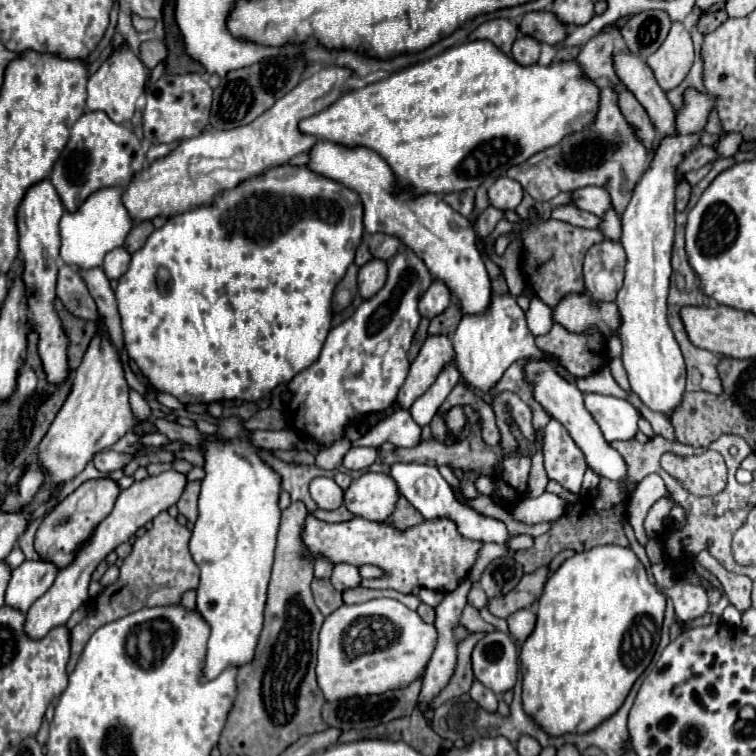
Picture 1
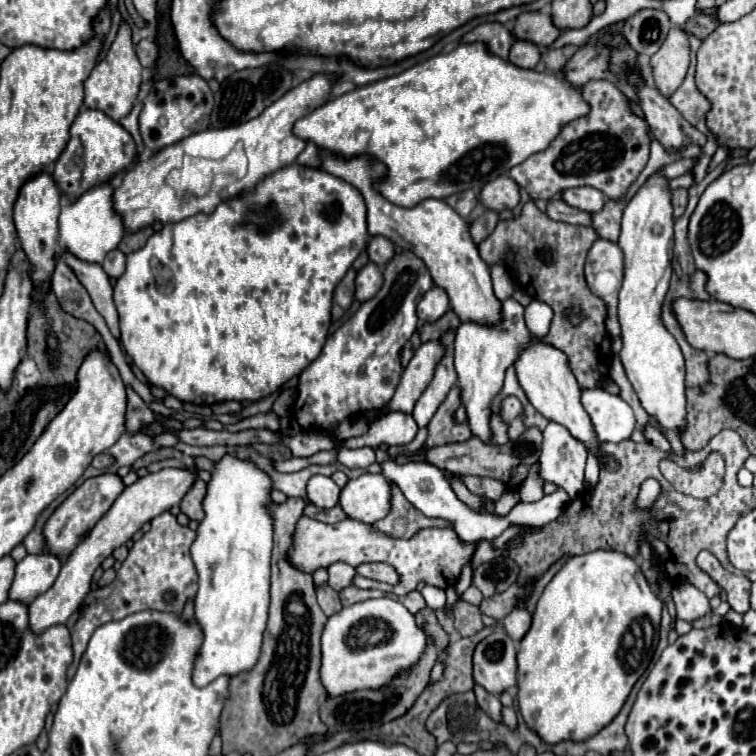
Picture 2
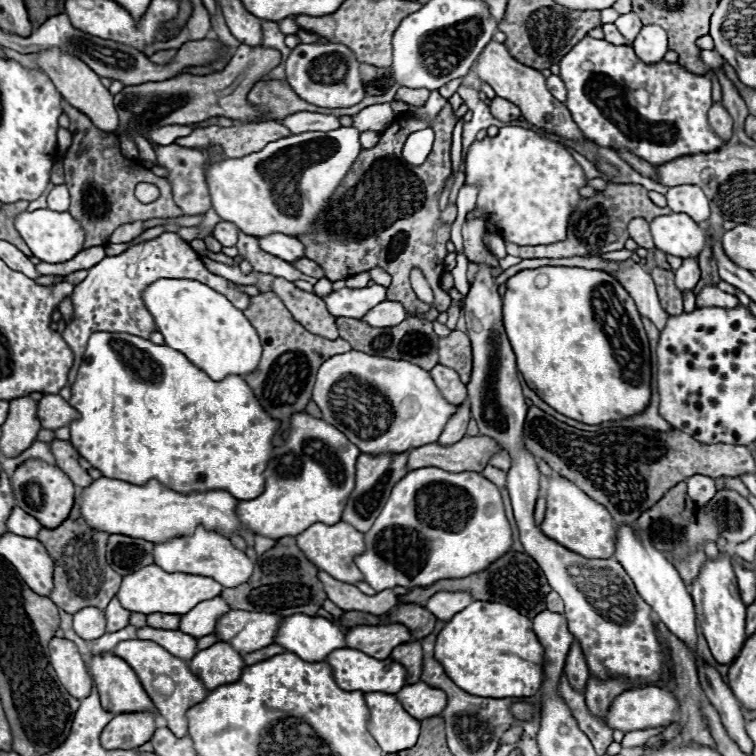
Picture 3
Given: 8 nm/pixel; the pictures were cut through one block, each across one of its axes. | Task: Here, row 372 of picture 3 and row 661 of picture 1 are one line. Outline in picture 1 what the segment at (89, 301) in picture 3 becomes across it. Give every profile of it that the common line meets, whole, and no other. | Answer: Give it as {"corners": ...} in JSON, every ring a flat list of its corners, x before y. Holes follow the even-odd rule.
{"corners":[[160,512,154,518,154,526,146,530,146,534,136,538,130,556,120,566,118,582,104,588,104,592,100,592,94,598,94,612,72,628,72,636,70,636,72,652,70,652,68,672,72,672,80,652,84,650,84,644,88,642,92,632,96,632,100,626,114,622,122,616,128,616,130,612,136,612,140,608,178,604,182,592,198,586,198,580,200,580,198,566,192,560,192,554,188,550,190,536,192,532,186,526,180,526,176,518,172,518,168,512]]}

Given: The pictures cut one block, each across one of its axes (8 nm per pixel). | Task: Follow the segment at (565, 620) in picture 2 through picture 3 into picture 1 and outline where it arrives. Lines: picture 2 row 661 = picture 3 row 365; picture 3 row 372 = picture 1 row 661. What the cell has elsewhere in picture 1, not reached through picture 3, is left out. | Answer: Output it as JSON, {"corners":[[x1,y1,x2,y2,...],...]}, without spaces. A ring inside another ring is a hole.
{"corners":[[596,546,592,550,586,552,578,552,572,558,568,558,546,582,544,592,540,596,538,602,538,620,536,620,536,628,530,634,530,638,522,644,522,652,520,652,520,660,522,660,522,700,524,700,524,710,534,718,540,720,540,724,544,724,544,728,548,728,548,732,552,732,552,736,560,736,564,732,586,732,596,728,600,722,604,722,606,718,610,718,624,702,624,698,628,696,632,684,636,682,636,678,646,670,646,666,652,662,654,650,660,642,660,626,664,620,664,610,666,610,666,596,658,589,666,590,674,585,674,570,670,564,664,562,652,564,651,572,655,583,650,582,648,578,648,570,644,568,644,564,638,560,638,556,626,548,626,546]]}

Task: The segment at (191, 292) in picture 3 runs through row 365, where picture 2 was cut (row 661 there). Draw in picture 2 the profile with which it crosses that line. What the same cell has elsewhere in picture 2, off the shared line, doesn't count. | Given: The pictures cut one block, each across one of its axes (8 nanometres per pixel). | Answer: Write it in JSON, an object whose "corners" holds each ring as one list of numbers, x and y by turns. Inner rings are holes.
{"corners":[[224,456,208,482,208,494,204,498,206,516,192,544,192,560,198,570,194,622,204,636,192,672,196,686,208,686,220,676,234,678,250,672,260,658,270,604,270,490,272,480,262,470,234,456]]}

